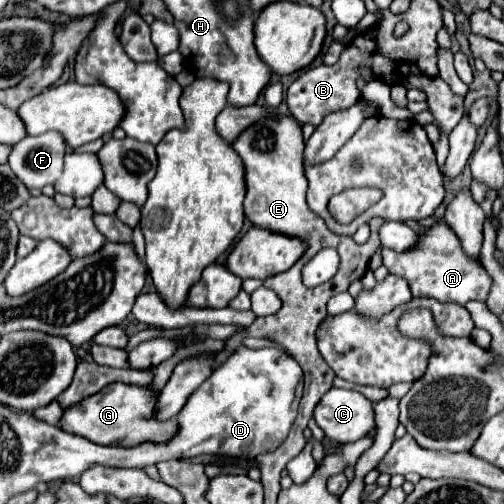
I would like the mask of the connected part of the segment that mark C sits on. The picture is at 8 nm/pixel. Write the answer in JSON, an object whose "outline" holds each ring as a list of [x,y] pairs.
{"outline":[[[331,388],[315,406],[313,418],[325,436],[339,444],[355,442],[377,428],[373,402],[355,390],[343,388]]]}

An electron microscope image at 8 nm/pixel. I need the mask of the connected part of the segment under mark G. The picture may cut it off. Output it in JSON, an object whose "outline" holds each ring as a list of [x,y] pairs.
{"outline":[[[109,384],[103,390],[99,390],[93,396],[83,398],[79,404],[69,406],[61,416],[61,428],[65,432],[73,432],[79,436],[89,438],[95,444],[105,446],[137,446],[147,440],[165,440],[175,430],[177,424],[173,420],[169,422],[157,422],[153,420],[153,404],[155,398],[149,392],[149,388],[129,386],[129,384]]]}

